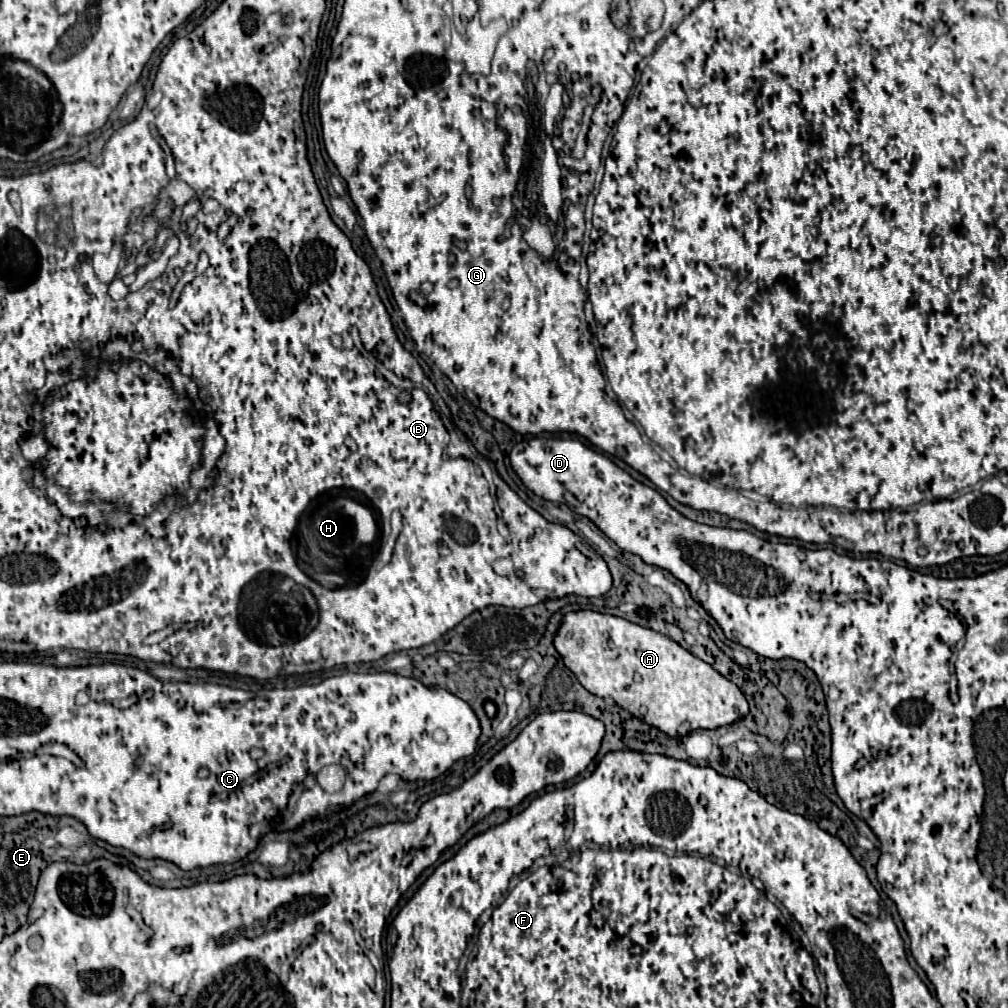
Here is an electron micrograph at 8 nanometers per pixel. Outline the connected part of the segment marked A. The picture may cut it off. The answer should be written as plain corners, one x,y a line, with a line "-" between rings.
587,609
571,611
561,619
561,625
553,637
553,645
563,657
563,663
575,673
575,677
587,691
597,697
611,697
619,707
623,707
637,719
661,729
669,737
687,735
691,729
717,729
723,725
731,725
749,713
747,699
733,681
725,679
709,663
691,655
667,635
661,635
627,619

